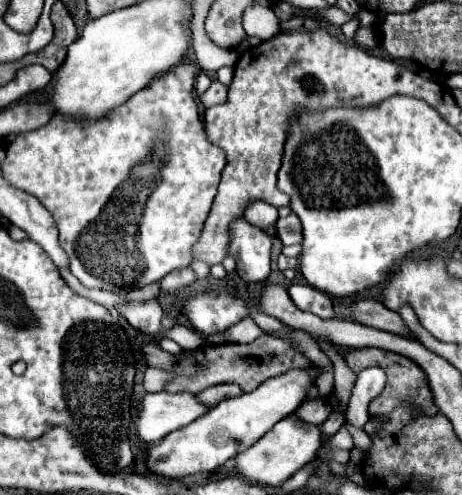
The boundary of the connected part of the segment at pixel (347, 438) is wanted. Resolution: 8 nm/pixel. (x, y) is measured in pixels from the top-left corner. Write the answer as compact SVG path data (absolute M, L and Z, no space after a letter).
M342 426L342 428L330 438L330 446L334 446L334 448L344 448L344 450L352 450L352 448L354 448L354 438L352 438L352 434L348 432L346 426Z

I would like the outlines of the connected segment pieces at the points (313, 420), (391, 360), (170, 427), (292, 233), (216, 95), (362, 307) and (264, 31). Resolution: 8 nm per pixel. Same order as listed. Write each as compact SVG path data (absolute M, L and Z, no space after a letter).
M310 400L310 402L304 402L298 410L296 410L296 414L298 414L298 418L302 418L304 422L310 422L310 424L322 424L326 418L328 418L328 414L332 412L332 408L330 408L330 404L326 402L326 400Z
M360 348L360 350L340 350L340 356L344 358L344 362L346 362L346 366L354 372L354 374L358 374L360 370L364 370L364 368L368 368L368 366L378 366L378 368L382 368L384 372L386 372L386 376L388 376L388 382L386 382L386 386L384 386L384 390L370 402L370 406L368 406L368 412L372 414L372 416L376 416L376 414L380 414L380 416L388 416L396 406L400 406L402 402L408 402L408 404L414 404L414 408L420 412L420 414L424 414L424 416L436 416L438 414L438 410L436 410L436 406L434 406L434 402L432 402L432 392L430 392L430 388L428 388L428 382L426 382L426 378L424 378L424 372L412 362L412 360L408 360L408 358L404 358L404 356L400 356L400 354L394 354L394 352L386 352L386 350L380 350L380 348Z
M144 394L136 414L136 440L150 444L160 442L166 434L190 424L208 408L196 402L194 394Z
M290 212L286 218L278 218L278 222L276 222L276 230L278 230L278 236L280 236L280 240L282 240L284 246L300 244L300 240L302 240L300 220L296 218L294 212Z
M214 80L214 82L210 84L210 88L200 96L200 100L202 100L202 104L204 104L206 108L208 108L208 106L216 106L216 104L224 102L226 92L228 92L228 88L226 88L224 84L220 84L218 80Z
M358 300L358 302L354 302L352 304L352 314L354 314L356 322L360 320L366 326L410 338L410 328L404 324L400 314L388 310L378 300Z
M264 4L248 6L242 16L242 26L248 36L256 36L260 40L268 40L280 32L276 14Z

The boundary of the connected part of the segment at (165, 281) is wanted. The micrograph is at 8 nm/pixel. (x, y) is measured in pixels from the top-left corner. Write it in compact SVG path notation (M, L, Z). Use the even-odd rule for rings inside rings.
M188 266L188 268L178 268L178 270L168 272L168 274L160 280L160 286L162 286L164 290L176 290L176 288L190 286L194 280L196 280L196 274L194 274L194 270Z

